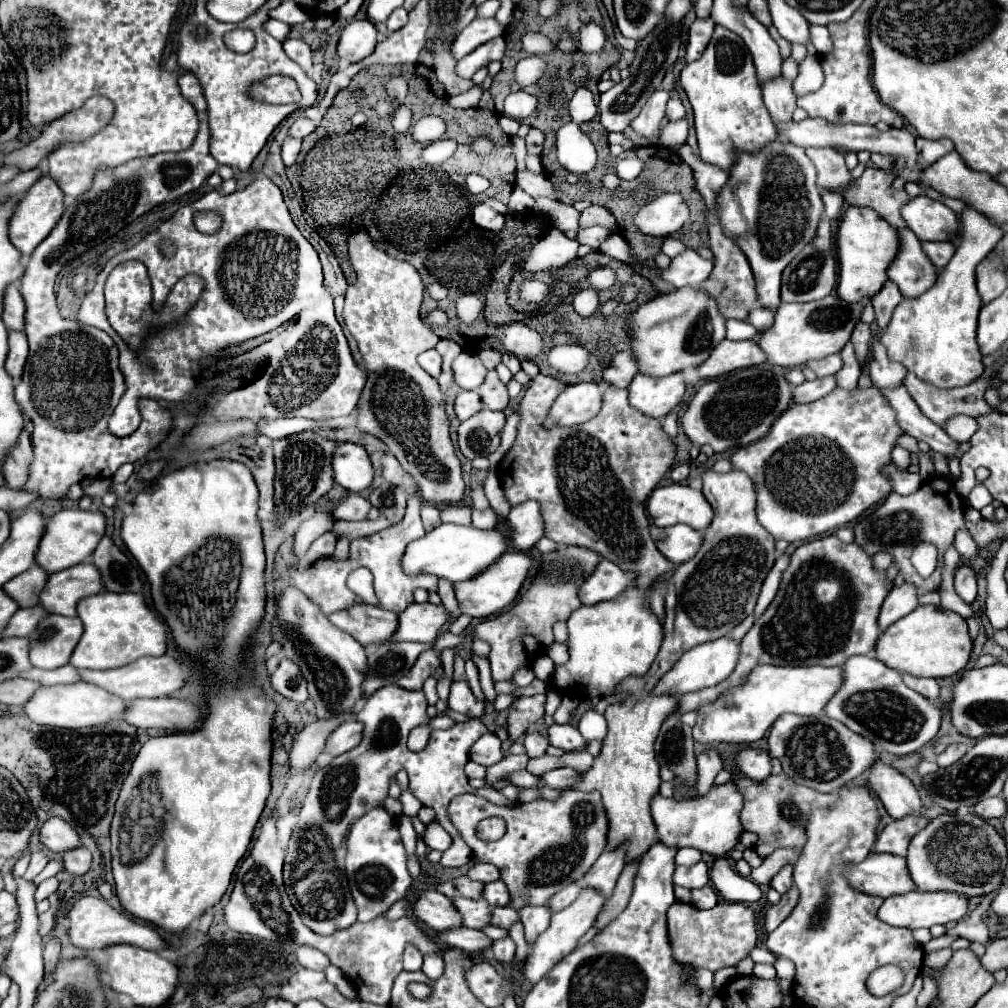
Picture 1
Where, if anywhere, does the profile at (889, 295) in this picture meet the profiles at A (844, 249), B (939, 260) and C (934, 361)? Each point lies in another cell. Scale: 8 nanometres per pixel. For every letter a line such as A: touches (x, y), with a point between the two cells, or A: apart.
A: touches (880, 288)
B: apart
C: touches (892, 314)

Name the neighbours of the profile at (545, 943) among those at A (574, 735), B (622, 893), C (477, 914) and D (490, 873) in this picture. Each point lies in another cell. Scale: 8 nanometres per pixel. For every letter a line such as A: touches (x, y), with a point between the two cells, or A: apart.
A: apart
B: touches (599, 913)
C: apart
D: apart

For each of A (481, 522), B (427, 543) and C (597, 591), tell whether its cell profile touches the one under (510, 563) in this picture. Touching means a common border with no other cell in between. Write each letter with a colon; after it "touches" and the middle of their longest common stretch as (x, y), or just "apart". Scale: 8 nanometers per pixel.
A: apart
B: touches (483, 571)
C: apart

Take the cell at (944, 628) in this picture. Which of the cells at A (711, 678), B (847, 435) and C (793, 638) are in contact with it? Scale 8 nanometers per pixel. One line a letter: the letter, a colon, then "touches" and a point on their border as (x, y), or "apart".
A: apart
B: apart
C: touches (875, 641)

